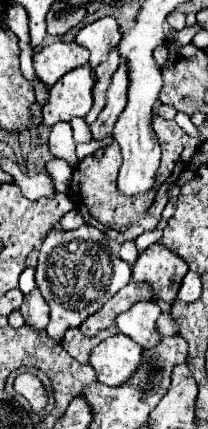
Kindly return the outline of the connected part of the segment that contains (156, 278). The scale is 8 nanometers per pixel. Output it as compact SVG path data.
M153 243L145 251L141 251L139 259L133 265L133 279L147 281L153 285L157 299L165 303L173 303L179 285L189 271L185 259L173 255L163 243Z

